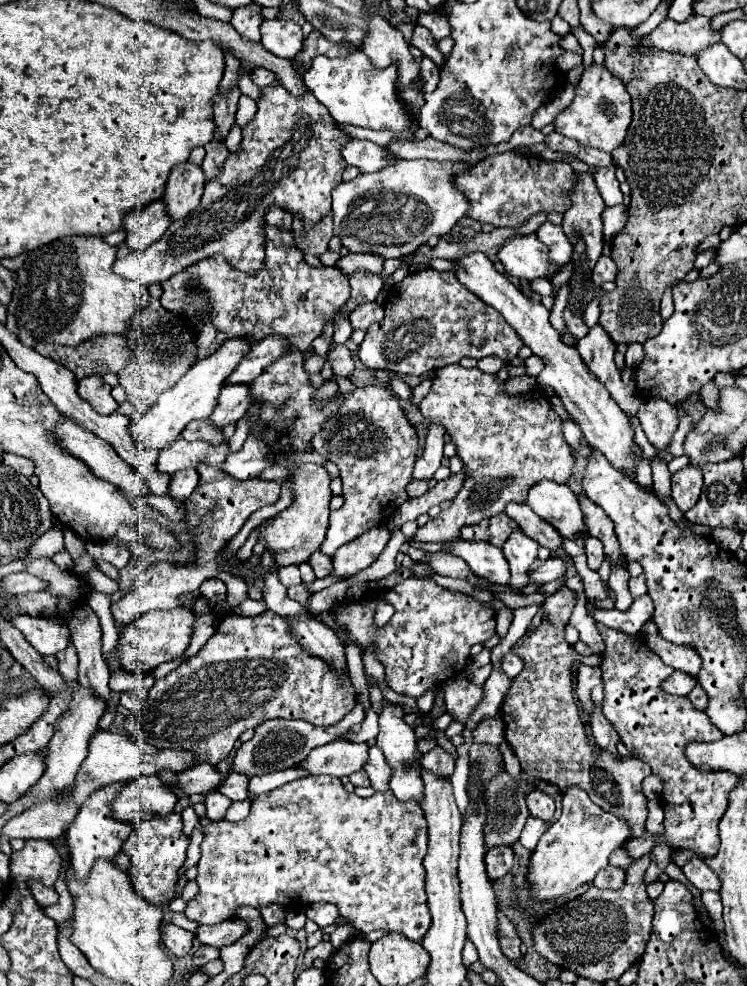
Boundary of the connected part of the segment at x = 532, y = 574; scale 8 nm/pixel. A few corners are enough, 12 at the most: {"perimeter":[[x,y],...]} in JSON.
{"perimeter":[[548,558],[540,568],[530,570],[528,578],[536,584],[546,584],[562,578],[566,564]]}

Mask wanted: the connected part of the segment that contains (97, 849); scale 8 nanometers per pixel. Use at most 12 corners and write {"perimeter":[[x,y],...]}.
{"perimeter":[[124,784],[92,792],[66,832],[72,870],[84,882],[98,858],[112,862],[132,832],[112,820]]}

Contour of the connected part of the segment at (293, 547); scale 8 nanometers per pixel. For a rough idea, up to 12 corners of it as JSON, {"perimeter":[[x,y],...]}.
{"perimeter":[[320,464],[290,474],[294,502],[260,538],[278,566],[306,562],[322,544],[330,474]]}

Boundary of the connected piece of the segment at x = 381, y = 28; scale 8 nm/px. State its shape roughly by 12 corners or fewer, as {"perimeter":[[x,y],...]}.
{"perimeter":[[368,14],[362,52],[376,66],[398,66],[400,96],[420,112],[422,96],[408,90],[420,64],[402,32]]}

